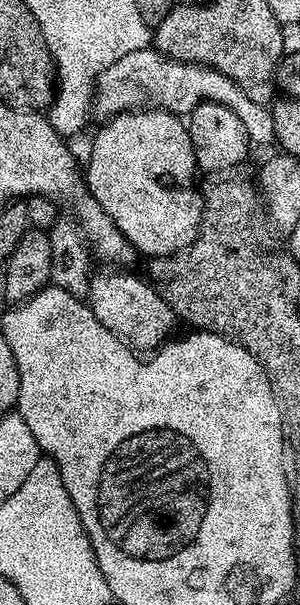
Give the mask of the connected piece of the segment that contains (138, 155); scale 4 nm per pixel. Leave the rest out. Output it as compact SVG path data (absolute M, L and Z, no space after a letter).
M141 108L113 116L105 124L108 125L92 140L88 172L86 168L88 190L98 206L106 210L137 253L144 255L145 252L145 257L172 256L187 244L193 244L202 222L204 198L197 181L196 184L192 181L198 173L198 165L187 123L161 108Z

